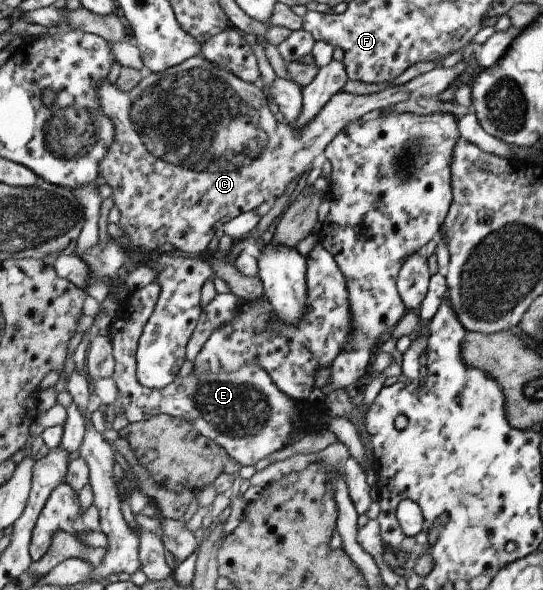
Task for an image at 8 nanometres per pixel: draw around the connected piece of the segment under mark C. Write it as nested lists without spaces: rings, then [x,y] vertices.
[[[202,54],[162,72],[152,72],[131,91],[123,91],[106,79],[100,88],[101,109],[114,121],[116,138],[109,154],[101,160],[101,176],[112,188],[113,200],[121,210],[118,226],[129,238],[124,248],[133,257],[141,253],[152,255],[159,253],[160,248],[169,242],[179,254],[202,256],[208,253],[208,244],[220,228],[260,204],[272,203],[284,196],[288,186],[310,170],[312,162],[320,154],[325,154],[329,144],[348,124],[372,110],[384,111],[408,99],[437,98],[464,65],[463,60],[450,69],[438,65],[404,84],[392,85],[367,95],[357,95],[344,89],[335,94],[303,129],[276,120],[268,108],[269,97],[259,84],[242,80],[236,73],[220,68]]]

